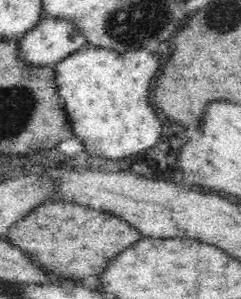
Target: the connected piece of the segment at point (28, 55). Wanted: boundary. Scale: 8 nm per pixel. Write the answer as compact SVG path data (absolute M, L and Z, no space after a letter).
M43 17L19 42L20 55L32 65L56 69L65 58L88 46L82 29L66 17Z

